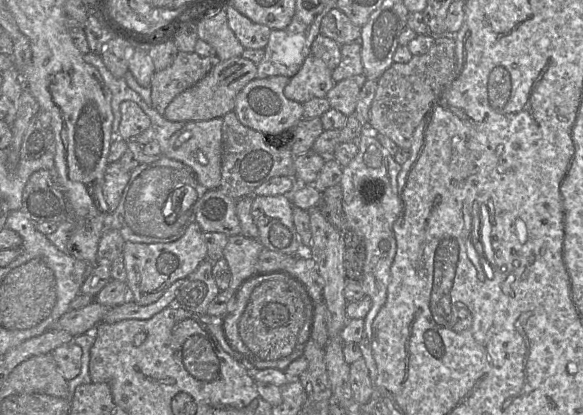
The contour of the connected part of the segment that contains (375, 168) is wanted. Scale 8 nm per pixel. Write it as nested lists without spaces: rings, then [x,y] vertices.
[[[368,127],[357,140],[358,153],[343,168],[341,188],[342,206],[348,228],[360,234],[365,241],[366,260],[363,267],[361,285],[365,296],[371,299],[371,308],[364,318],[364,331],[359,347],[368,371],[372,371],[367,351],[367,339],[371,336],[372,324],[387,300],[388,285],[391,278],[391,267],[396,255],[394,224],[400,213],[399,172],[401,166],[375,137],[368,135]]]

